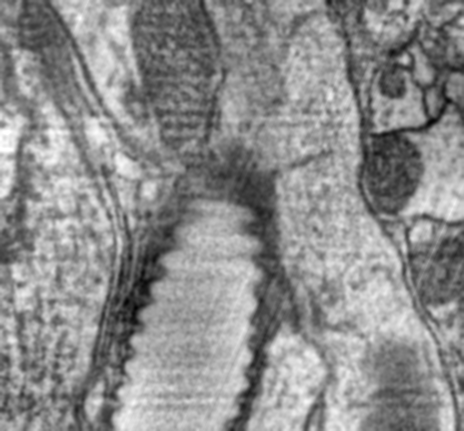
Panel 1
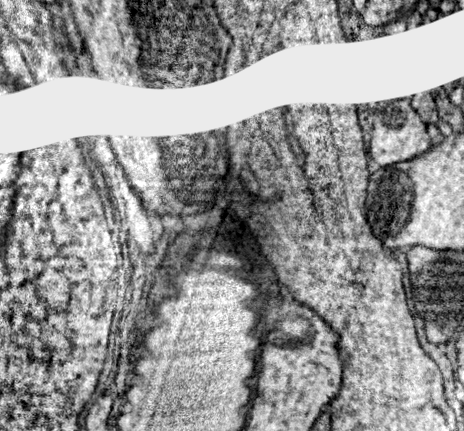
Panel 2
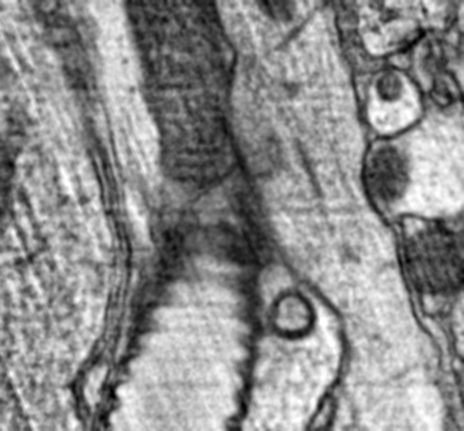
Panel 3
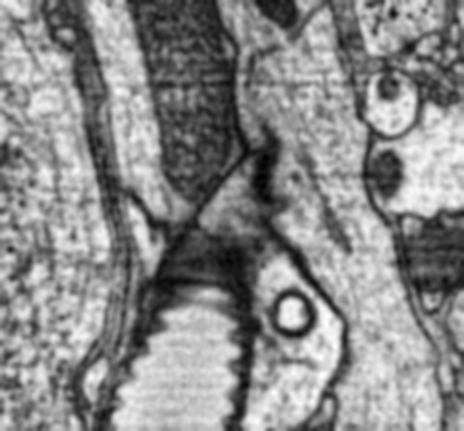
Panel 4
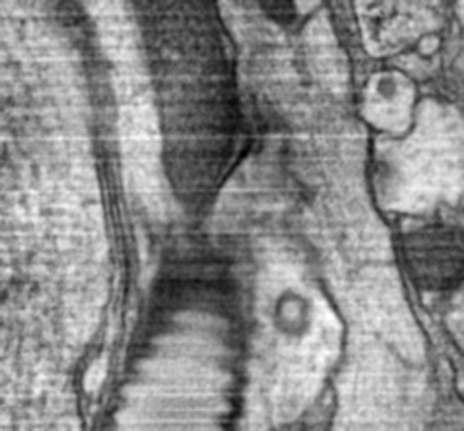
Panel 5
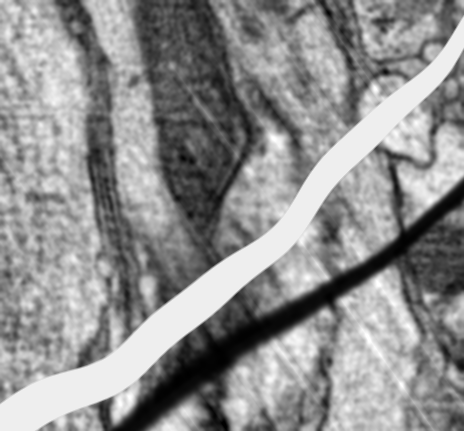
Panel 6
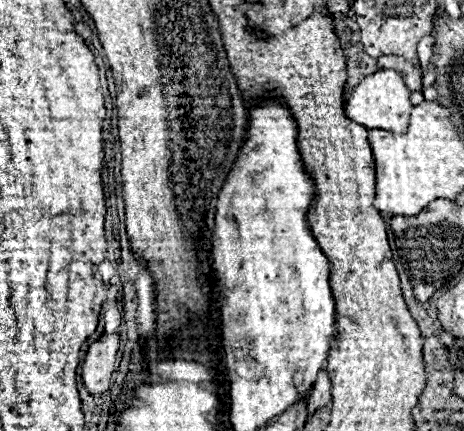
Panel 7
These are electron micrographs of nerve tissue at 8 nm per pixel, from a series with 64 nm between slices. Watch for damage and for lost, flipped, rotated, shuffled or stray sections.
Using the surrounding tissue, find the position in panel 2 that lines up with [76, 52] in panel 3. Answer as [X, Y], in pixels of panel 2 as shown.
[71, 14]

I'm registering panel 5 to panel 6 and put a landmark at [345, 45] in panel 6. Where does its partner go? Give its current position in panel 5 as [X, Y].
[346, 45]

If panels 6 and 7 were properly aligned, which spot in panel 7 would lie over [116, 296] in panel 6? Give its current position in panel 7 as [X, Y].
[115, 293]

